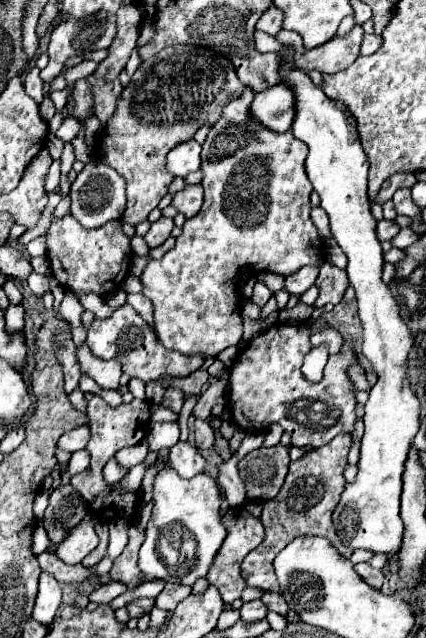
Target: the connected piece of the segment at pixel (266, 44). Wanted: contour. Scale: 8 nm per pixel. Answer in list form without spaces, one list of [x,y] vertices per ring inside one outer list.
[[[254,31],[254,41],[256,41],[256,49],[260,53],[266,53],[266,51],[276,53],[276,51],[280,51],[280,43],[274,37],[270,37],[270,35],[262,33],[262,31]]]

